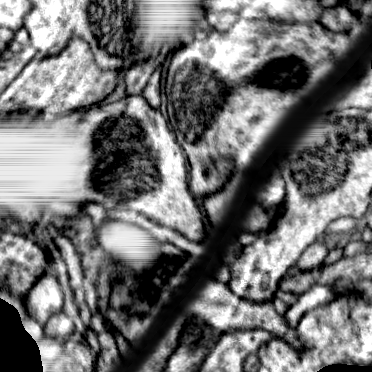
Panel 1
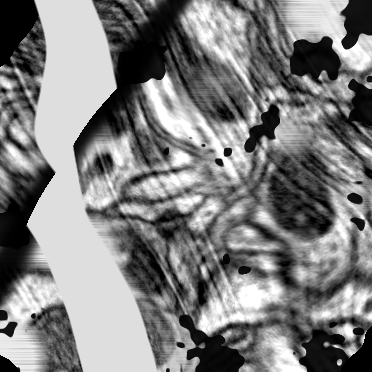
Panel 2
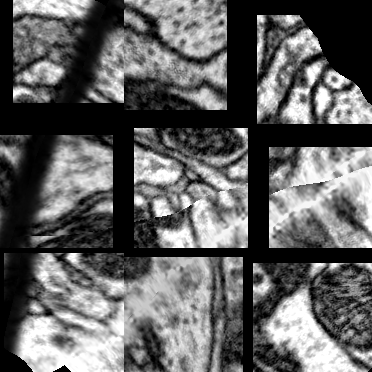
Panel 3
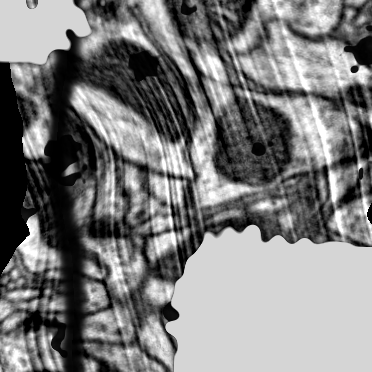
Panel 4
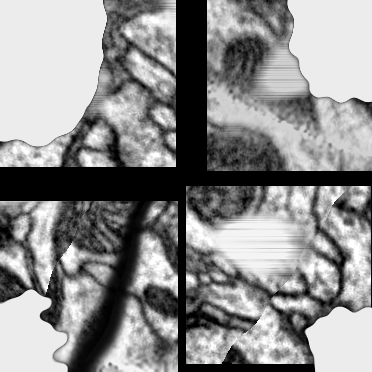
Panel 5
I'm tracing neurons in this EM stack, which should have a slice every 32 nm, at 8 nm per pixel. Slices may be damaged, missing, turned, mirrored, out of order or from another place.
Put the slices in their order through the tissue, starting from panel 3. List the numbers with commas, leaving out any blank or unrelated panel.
3, 2, 1, 4, 5

